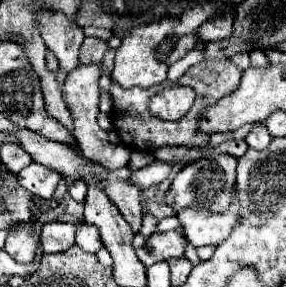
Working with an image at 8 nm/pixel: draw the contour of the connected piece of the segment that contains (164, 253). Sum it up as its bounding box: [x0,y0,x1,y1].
[136,229,186,267]

